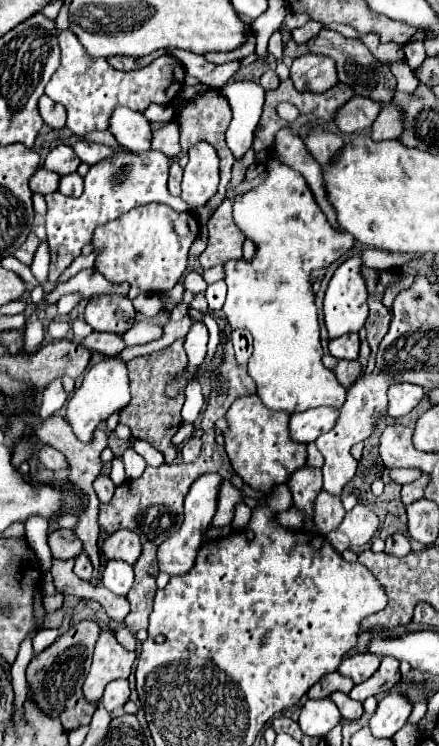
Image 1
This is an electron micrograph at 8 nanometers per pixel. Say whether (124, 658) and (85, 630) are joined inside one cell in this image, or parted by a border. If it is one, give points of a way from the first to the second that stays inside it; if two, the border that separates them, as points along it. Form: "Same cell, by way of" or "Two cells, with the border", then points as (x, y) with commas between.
Two cells, with the border (97, 706), (93, 706), (93, 704), (88, 703), (84, 699), (83, 684), (86, 675), (90, 672), (95, 644), (102, 627)

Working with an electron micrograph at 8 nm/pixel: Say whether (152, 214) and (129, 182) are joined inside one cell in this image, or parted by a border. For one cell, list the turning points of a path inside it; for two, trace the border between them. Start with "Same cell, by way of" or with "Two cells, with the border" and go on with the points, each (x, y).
Two cells, with the border (91, 243), (96, 227), (112, 222), (128, 213), (128, 211), (142, 205), (159, 203), (171, 207), (180, 213), (191, 212)

